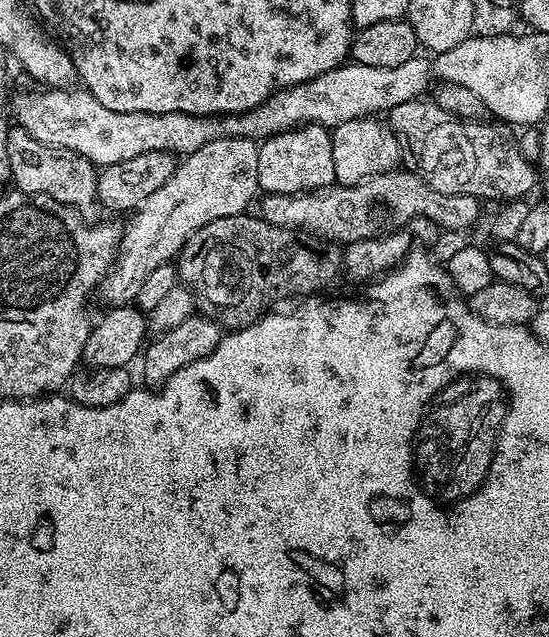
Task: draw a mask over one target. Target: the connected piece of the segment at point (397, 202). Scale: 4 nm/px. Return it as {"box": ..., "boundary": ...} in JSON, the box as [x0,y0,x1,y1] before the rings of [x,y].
{"box":[260,168,479,244],"boundary":[[[405,168],[372,176],[355,186],[333,185],[308,194],[267,194],[260,198],[260,217],[285,230],[300,230],[315,238],[349,244],[361,238],[380,238],[392,234],[416,218],[426,218],[442,230],[469,231],[478,218],[479,199],[470,194],[436,192],[423,178]]]}

